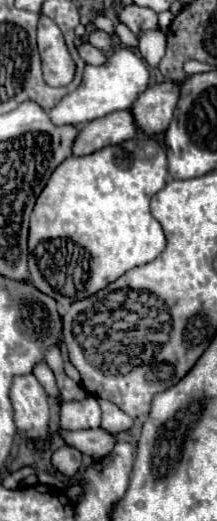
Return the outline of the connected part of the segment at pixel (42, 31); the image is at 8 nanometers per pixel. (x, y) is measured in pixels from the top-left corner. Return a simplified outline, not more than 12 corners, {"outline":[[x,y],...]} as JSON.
{"outline":[[41,16],[37,30],[43,76],[67,86],[75,64],[61,30]]}

